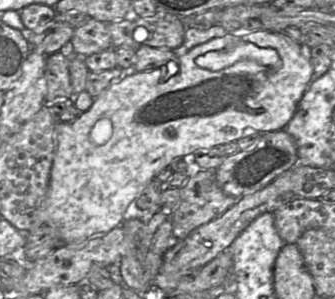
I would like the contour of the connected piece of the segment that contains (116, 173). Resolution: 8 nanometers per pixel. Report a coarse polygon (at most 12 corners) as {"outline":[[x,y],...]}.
{"outline":[[227,33],[57,121],[46,221],[107,233],[175,158],[284,129],[309,50]]}

